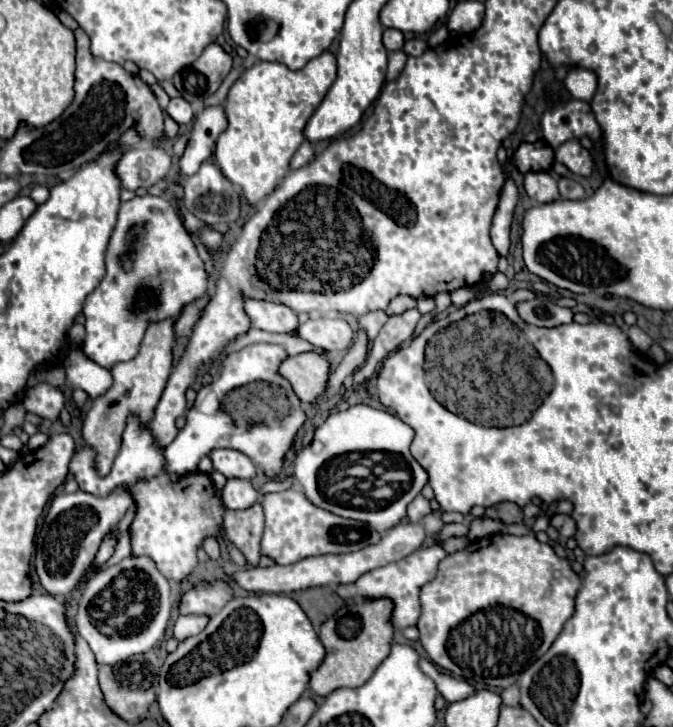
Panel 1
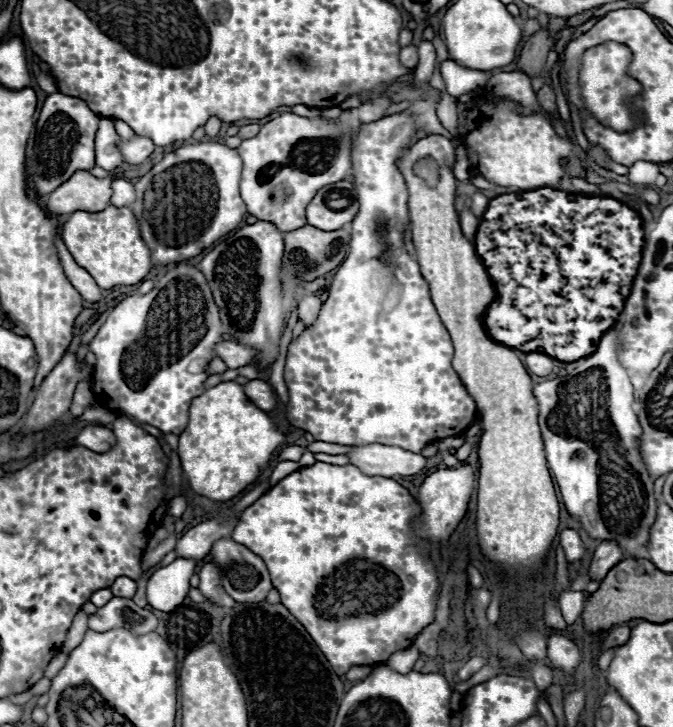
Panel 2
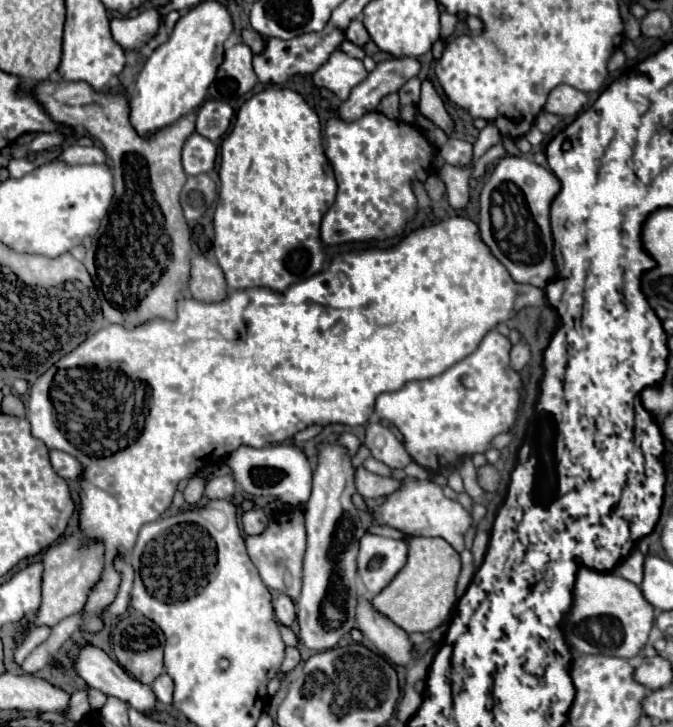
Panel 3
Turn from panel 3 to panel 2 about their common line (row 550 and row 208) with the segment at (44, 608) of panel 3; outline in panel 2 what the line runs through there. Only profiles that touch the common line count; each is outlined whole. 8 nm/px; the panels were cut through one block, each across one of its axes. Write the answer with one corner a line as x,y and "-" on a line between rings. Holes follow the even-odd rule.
80,170
68,182
58,186
44,206
54,216
72,214
76,210
100,212
110,204
110,196
110,178
96,178
88,170

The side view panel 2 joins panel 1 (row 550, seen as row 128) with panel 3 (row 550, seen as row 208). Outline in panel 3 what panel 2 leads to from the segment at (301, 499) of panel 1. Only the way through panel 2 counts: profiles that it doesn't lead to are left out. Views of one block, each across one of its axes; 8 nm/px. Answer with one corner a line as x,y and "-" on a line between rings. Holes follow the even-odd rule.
286,508
274,516
268,528
260,536
246,536
246,548
252,564
256,566
262,582
280,594
288,594
294,600
300,596
302,588
302,560
306,552
306,530
304,514
300,508

